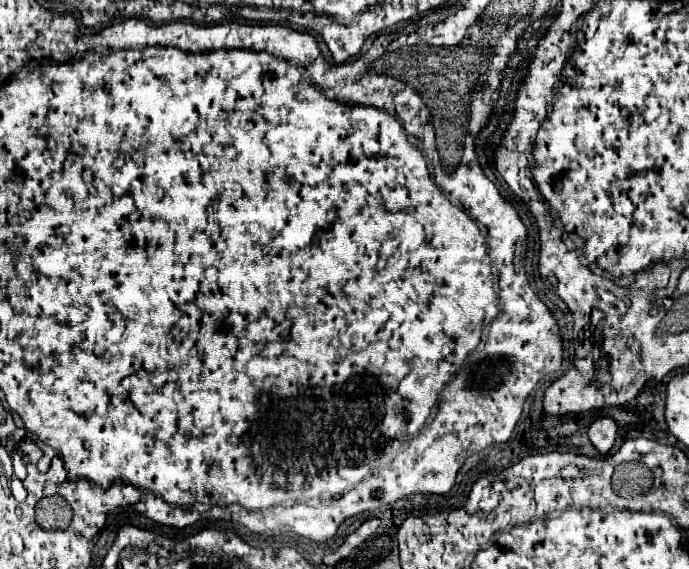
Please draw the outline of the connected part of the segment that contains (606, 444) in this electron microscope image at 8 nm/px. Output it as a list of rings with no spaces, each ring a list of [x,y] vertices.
[[[602,417],[602,419],[596,419],[590,429],[588,429],[588,437],[592,441],[592,445],[602,453],[606,455],[610,451],[610,447],[614,445],[614,439],[616,439],[616,423],[608,417]]]

